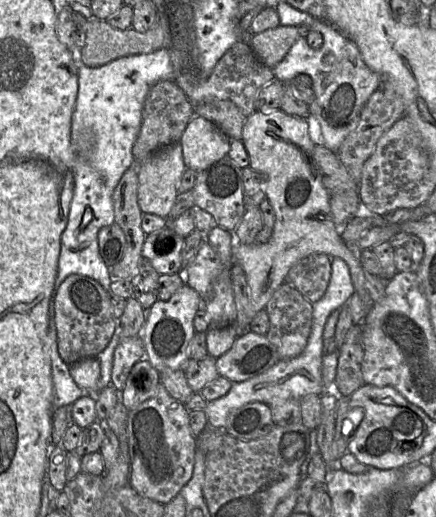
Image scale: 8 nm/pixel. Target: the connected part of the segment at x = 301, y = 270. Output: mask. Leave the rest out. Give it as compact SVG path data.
M322 253L311 254L291 267L285 283L297 289L314 304L325 294L331 278L331 257Z

